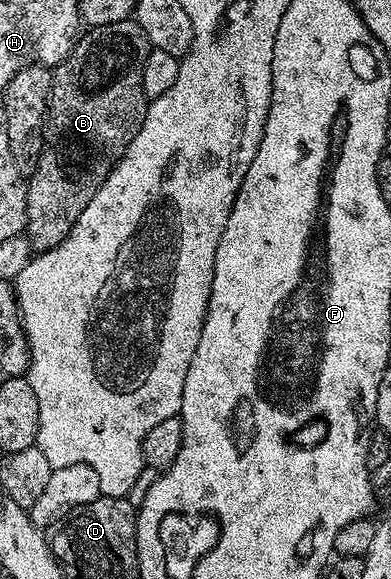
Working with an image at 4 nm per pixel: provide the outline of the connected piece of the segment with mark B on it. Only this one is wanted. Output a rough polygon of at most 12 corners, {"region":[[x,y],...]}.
{"region":[[135,18],[54,68],[26,179],[33,252],[74,229],[138,137],[149,50]]}

